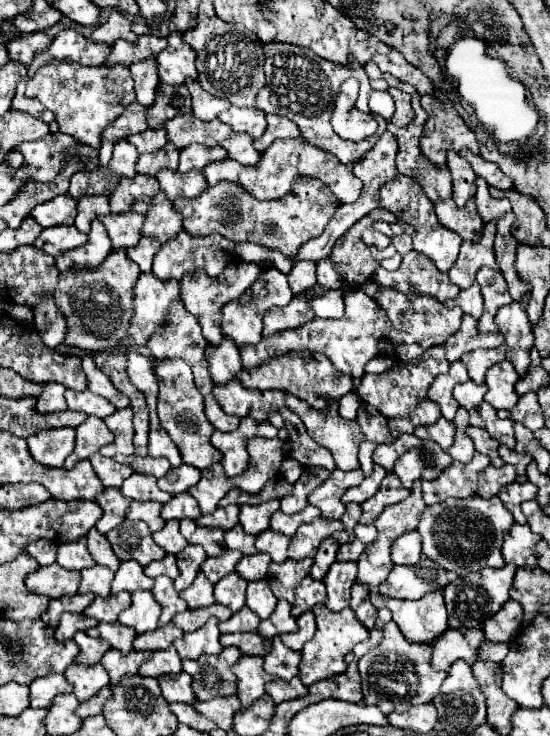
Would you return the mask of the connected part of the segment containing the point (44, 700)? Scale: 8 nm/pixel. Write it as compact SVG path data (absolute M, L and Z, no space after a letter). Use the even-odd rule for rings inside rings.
M46 675L30 685L30 707L48 707L60 693L72 693L72 685L64 675Z

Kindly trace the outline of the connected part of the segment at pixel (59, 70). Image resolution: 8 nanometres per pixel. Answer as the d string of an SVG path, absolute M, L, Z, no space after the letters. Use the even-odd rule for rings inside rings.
M58 59L42 65L36 71L36 75L28 81L26 95L38 97L42 105L54 113L60 133L66 133L94 149L100 147L104 127L112 123L112 119L116 119L116 115L120 115L120 111L124 111L124 107L136 99L132 75L126 65L84 67L80 63L68 63ZM38 79L48 81L42 81L42 85L38 85Z

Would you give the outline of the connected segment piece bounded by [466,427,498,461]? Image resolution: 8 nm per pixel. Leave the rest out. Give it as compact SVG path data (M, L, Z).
M468 427L466 433L472 437L476 451L488 455L492 461L498 461L498 443L488 435L486 429L478 429L478 427Z

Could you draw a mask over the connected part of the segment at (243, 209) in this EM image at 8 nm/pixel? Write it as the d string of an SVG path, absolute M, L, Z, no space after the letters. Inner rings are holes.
M312 177L296 179L292 183L292 191L274 201L254 199L244 187L232 181L220 181L214 187L204 189L194 199L174 199L174 207L184 215L184 231L188 231L190 235L220 233L234 243L252 241L262 247L276 249L292 261L296 259L302 243L318 237L324 231L328 221L334 217L338 205L338 197L322 181Z

